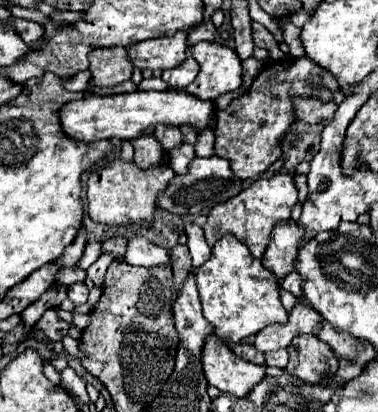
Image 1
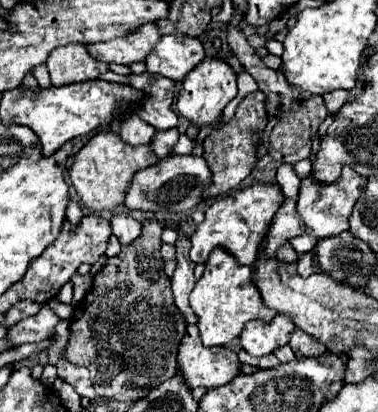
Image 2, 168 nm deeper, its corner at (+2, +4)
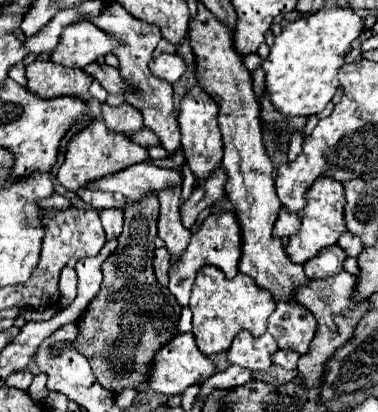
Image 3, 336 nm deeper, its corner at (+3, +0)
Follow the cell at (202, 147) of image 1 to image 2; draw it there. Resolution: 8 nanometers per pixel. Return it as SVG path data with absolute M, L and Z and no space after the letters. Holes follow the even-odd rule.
M181 134L181 136L179 136L179 140L177 140L177 144L173 146L171 154L191 154L193 146L195 146L195 142L193 142L193 140L189 140L185 134Z

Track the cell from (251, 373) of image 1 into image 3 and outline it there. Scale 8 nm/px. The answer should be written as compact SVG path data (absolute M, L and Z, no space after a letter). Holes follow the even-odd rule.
M178 334L160 350L160 356L156 356L156 368L152 368L150 388L154 392L174 396L174 394L182 394L190 386L200 386L204 380L208 380L214 374L216 374L216 364L198 350L194 336Z

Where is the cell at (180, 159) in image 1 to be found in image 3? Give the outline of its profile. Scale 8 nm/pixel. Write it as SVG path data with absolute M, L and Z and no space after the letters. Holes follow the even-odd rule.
M144 128L144 132L138 132L136 136L132 136L132 140L136 144L144 146L144 148L150 148L150 146L158 146L160 144L160 140L156 138L156 134L152 130L148 130L148 128Z

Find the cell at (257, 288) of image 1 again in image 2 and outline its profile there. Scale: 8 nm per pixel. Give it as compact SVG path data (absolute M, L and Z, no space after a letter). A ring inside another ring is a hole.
M215 248L205 262L205 272L189 294L189 304L197 316L197 328L205 346L223 346L237 338L249 320L273 320L277 312L267 308L257 286L251 280L253 268L239 266L237 260L223 248Z

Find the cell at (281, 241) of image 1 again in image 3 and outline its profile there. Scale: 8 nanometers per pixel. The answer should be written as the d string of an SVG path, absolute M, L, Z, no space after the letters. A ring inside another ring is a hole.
M282 208L278 214L278 220L274 224L274 236L284 238L284 236L292 236L294 232L298 232L300 228L300 216L288 212L288 208Z

